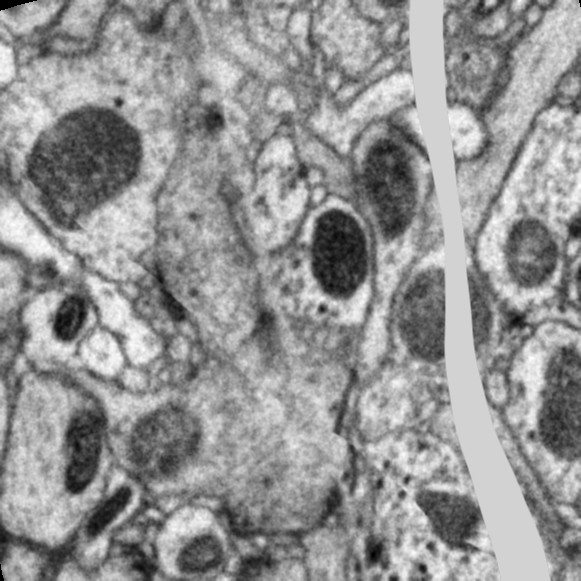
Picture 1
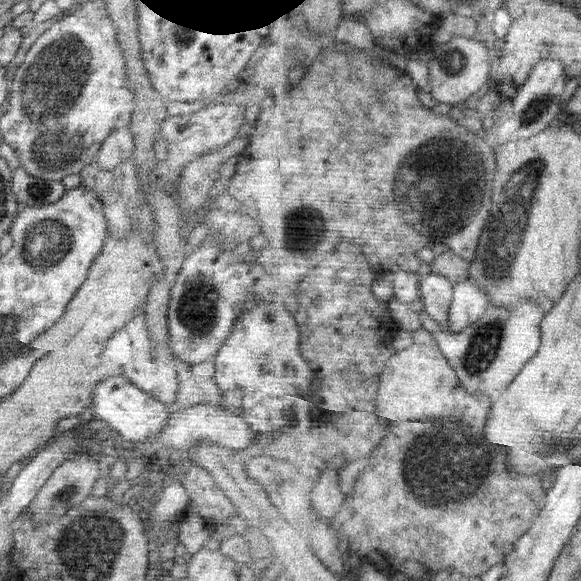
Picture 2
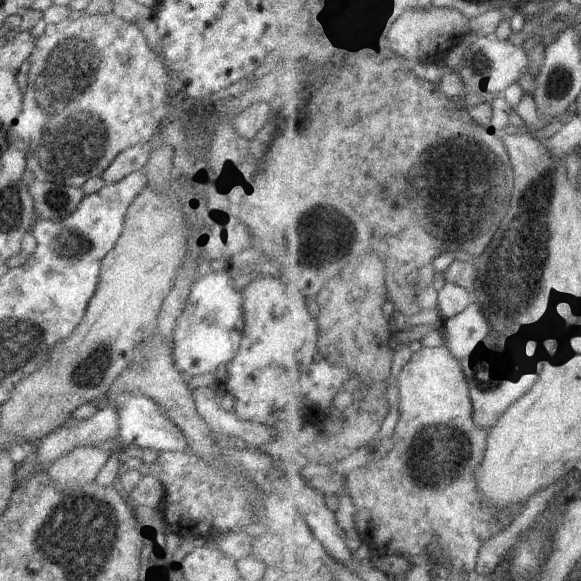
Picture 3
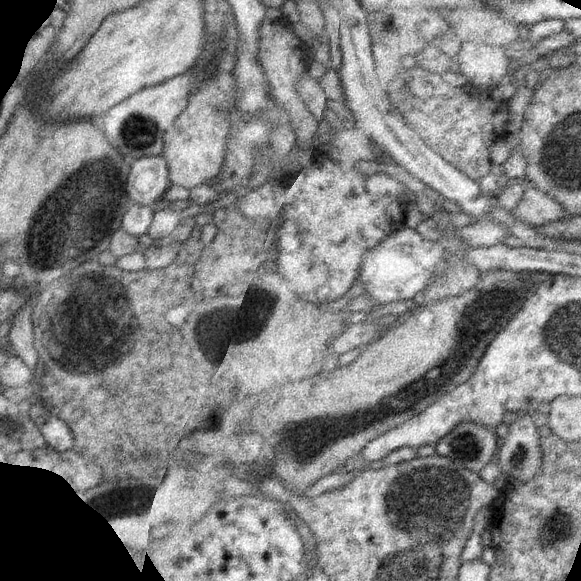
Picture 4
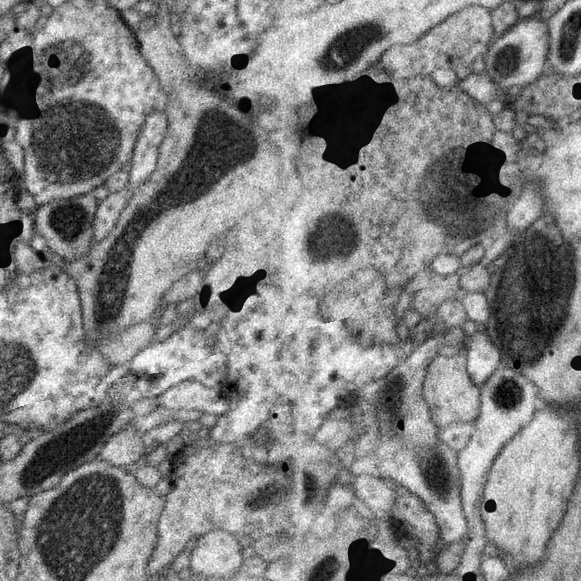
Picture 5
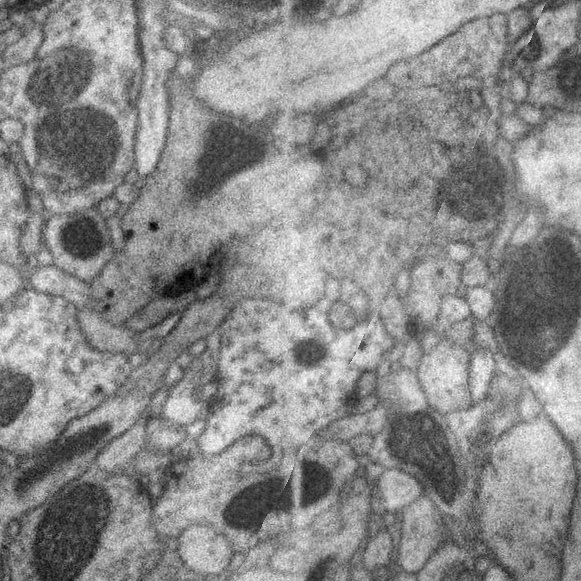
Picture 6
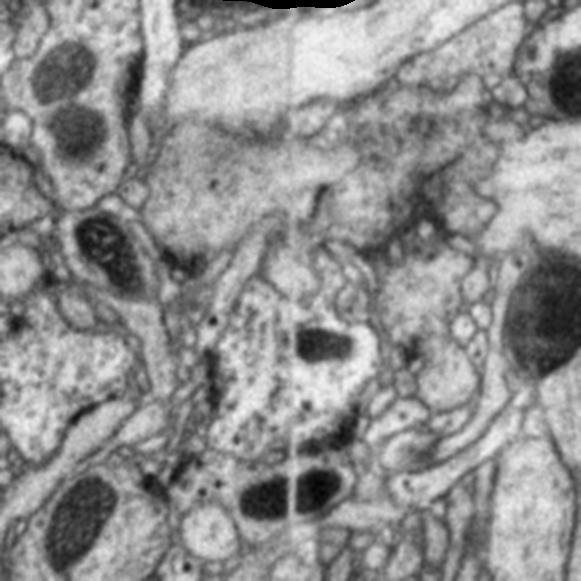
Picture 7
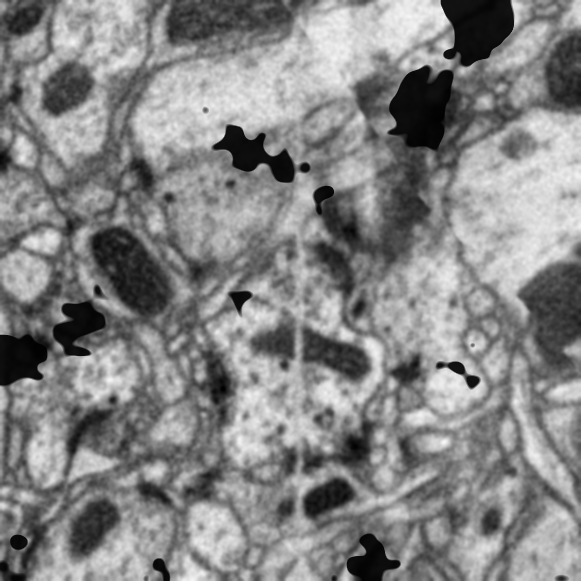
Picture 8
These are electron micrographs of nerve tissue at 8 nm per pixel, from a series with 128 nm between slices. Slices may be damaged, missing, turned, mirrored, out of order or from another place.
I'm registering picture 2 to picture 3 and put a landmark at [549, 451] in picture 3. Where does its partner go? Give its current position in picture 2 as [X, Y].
[537, 448]

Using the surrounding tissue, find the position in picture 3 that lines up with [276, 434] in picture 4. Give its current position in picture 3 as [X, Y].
[244, 142]

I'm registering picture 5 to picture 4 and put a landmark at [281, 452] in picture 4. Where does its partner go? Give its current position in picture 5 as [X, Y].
[225, 130]

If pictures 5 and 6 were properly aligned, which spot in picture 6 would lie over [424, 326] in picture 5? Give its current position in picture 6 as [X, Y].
[421, 319]

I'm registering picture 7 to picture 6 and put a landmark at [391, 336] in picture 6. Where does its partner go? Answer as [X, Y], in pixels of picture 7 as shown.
[387, 345]

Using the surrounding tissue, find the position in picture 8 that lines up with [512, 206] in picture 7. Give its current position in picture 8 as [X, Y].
[506, 197]

